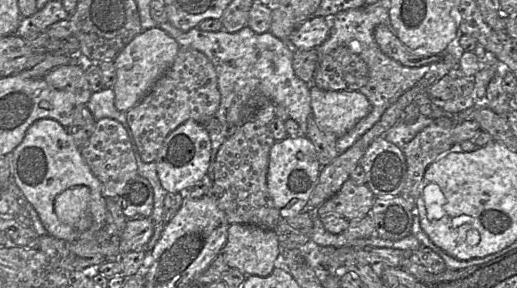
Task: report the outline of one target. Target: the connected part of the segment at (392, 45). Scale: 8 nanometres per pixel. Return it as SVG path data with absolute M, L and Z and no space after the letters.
M380 24L374 30L374 38L384 54L407 67L421 67L441 61L440 55L418 56L405 46L385 25Z

